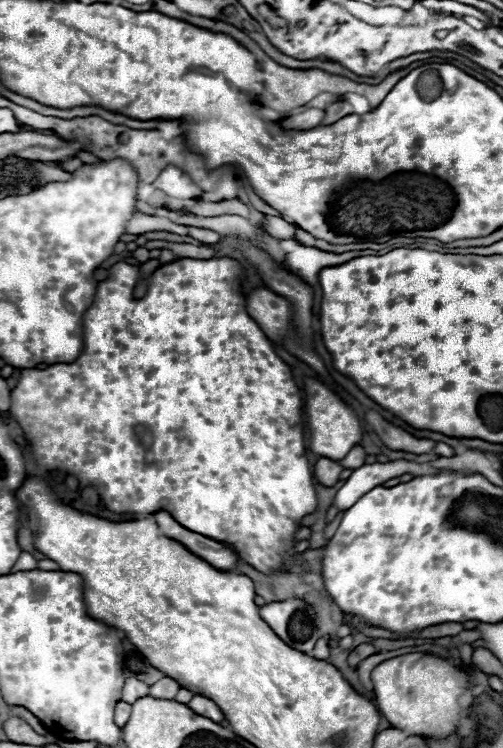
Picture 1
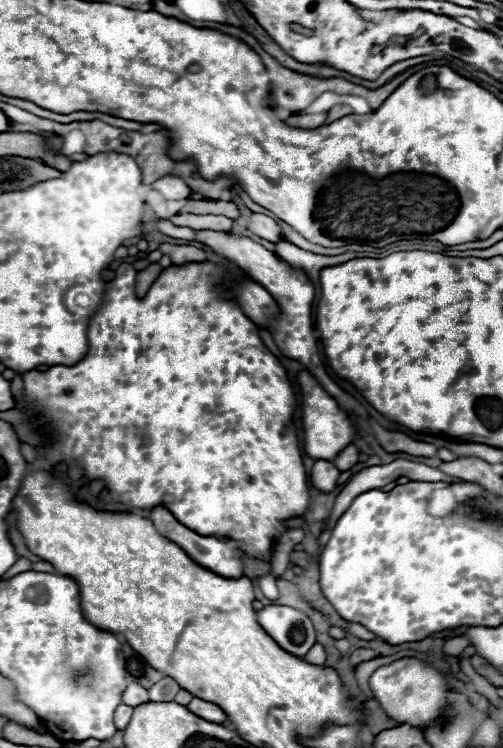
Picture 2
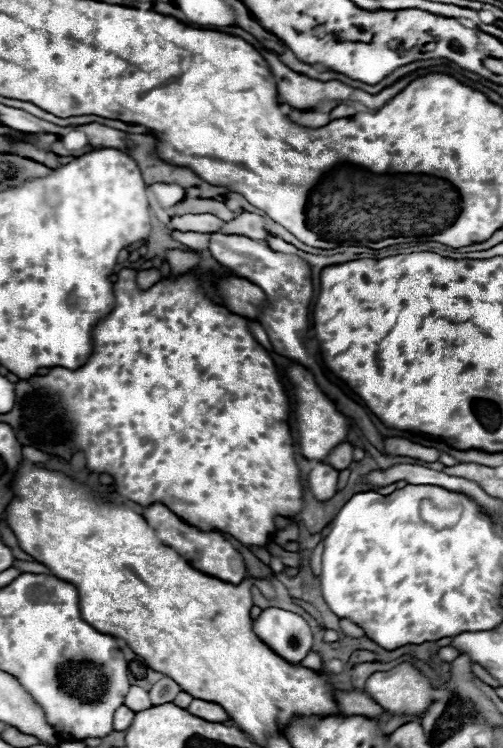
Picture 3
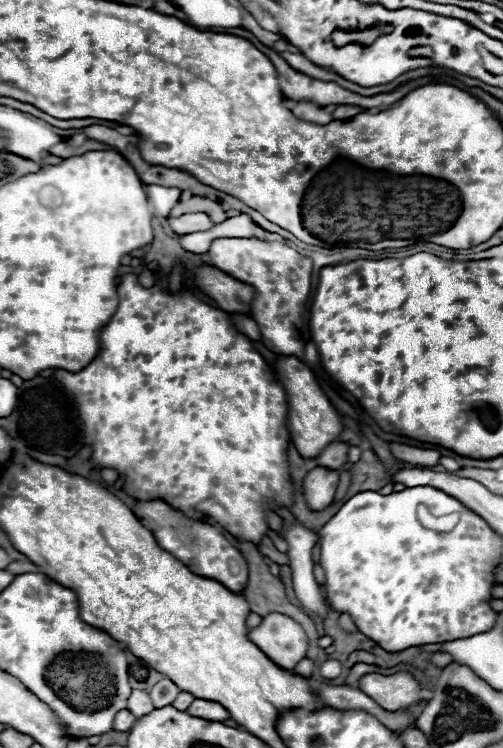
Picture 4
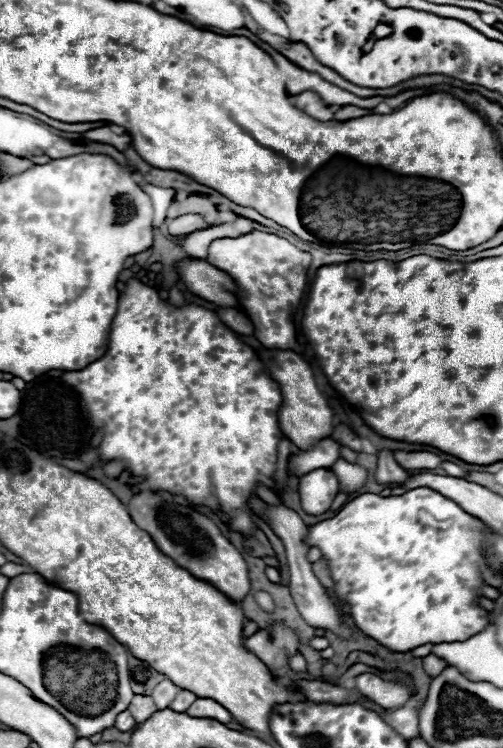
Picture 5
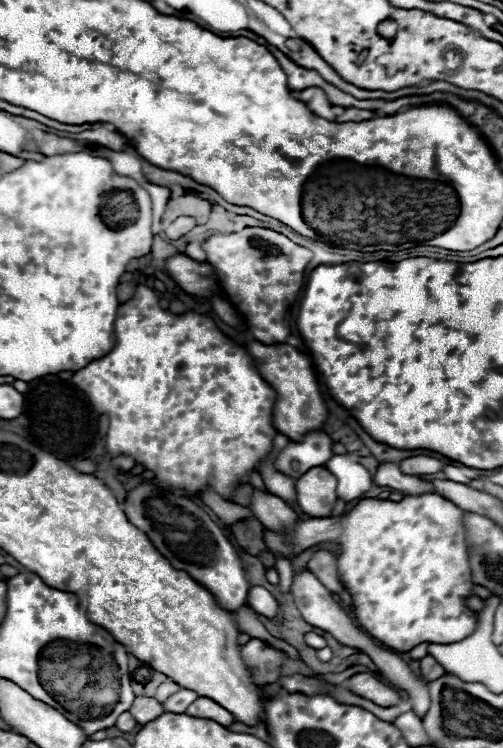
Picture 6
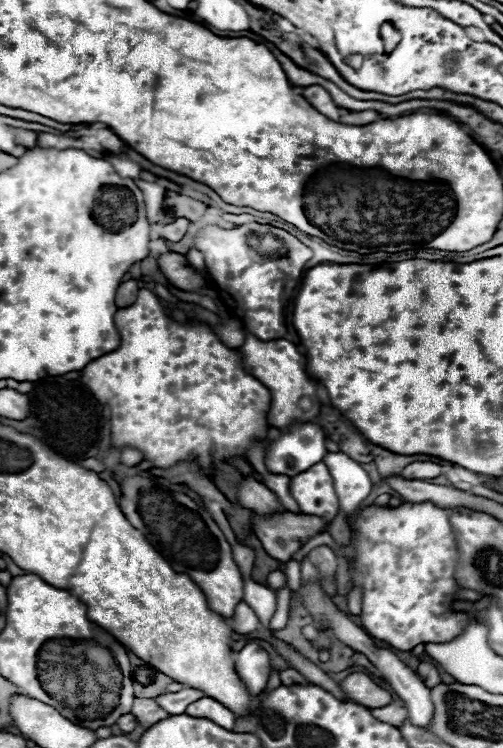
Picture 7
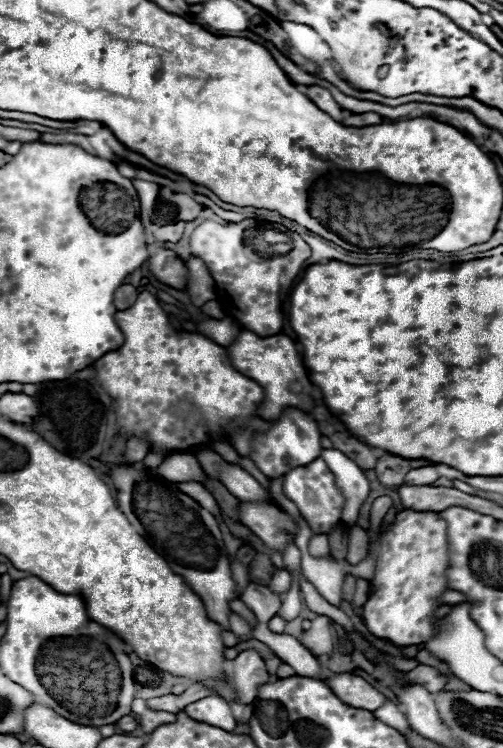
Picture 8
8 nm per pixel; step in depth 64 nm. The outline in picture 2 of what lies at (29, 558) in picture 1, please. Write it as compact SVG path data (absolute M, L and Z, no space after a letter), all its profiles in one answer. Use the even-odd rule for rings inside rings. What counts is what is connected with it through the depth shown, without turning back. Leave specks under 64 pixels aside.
M18 558L16 564L14 564L2 578L12 578L12 576L16 576L18 572L28 572L30 568L32 568L32 562L30 562L28 558Z

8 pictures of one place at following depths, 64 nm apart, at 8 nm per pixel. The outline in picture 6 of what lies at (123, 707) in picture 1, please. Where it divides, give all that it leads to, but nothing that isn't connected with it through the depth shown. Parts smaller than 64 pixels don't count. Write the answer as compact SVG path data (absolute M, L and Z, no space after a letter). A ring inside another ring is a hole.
M122 712L116 720L116 728L122 732L130 732L130 730L134 730L134 726L136 726L136 720L132 718L130 712Z

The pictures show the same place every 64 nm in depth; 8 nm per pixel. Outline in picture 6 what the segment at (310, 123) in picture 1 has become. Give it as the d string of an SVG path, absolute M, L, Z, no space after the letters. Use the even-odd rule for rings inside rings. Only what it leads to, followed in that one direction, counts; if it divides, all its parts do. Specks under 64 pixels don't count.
M306 88L300 92L292 92L292 98L304 102L308 106L308 110L314 112L316 116L326 118L326 120L336 120L334 106L328 102L326 94L320 88Z

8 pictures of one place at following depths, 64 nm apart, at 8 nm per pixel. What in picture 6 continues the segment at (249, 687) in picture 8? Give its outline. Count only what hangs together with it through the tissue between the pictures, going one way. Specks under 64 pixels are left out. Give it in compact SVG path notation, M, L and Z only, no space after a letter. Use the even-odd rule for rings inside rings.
M252 638L242 646L242 658L250 668L254 668L256 684L270 684L280 680L280 666L284 664L284 654L262 642L260 638Z

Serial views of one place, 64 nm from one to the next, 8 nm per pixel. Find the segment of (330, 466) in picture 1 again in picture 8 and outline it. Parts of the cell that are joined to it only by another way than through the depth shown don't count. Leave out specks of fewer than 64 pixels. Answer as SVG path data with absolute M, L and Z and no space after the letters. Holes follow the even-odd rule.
M322 458L314 460L306 468L298 468L298 470L292 470L290 474L286 474L284 476L284 494L298 506L300 514L304 516L304 520L310 524L310 528L316 534L330 534L330 530L340 522L344 498L334 484L334 474L330 472L330 468L326 466L326 462Z

